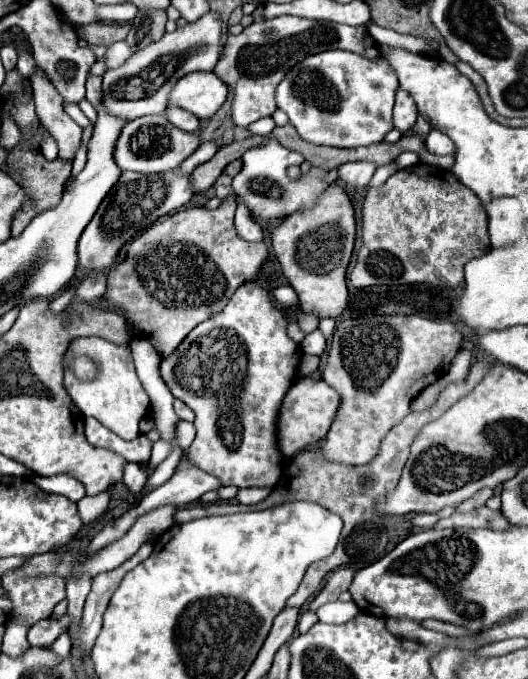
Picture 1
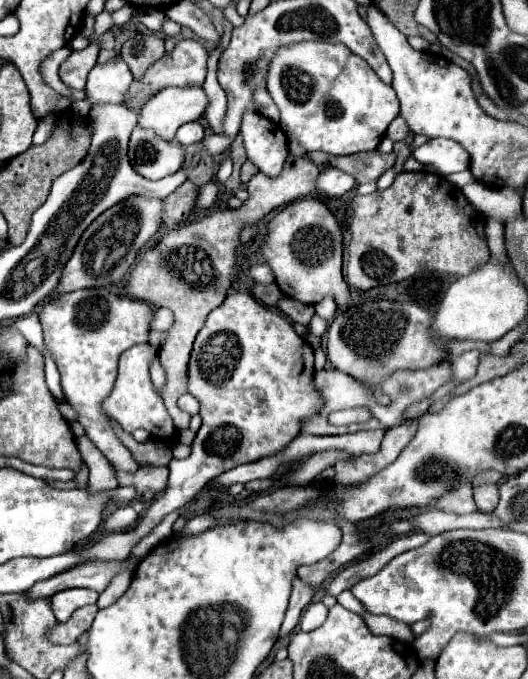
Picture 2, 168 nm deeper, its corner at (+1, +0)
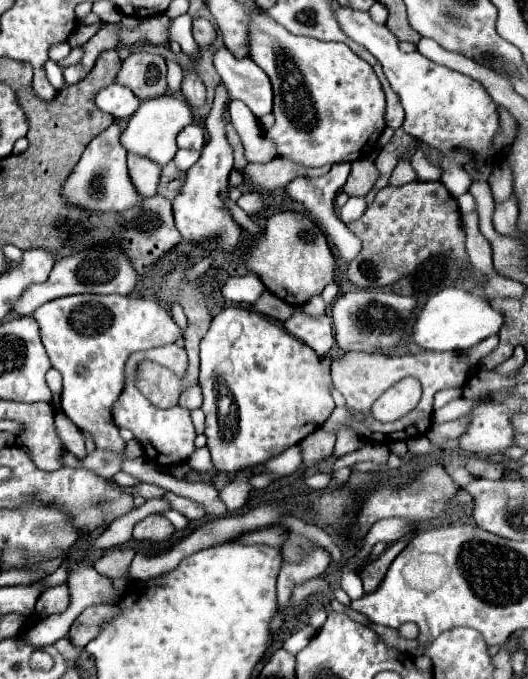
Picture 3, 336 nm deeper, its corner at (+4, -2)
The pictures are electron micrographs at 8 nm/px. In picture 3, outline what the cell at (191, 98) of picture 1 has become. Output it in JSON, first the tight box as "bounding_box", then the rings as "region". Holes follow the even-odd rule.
{"bounding_box":[121,94,193,166],"region":[[[169,94],[159,96],[157,100],[147,100],[141,102],[141,106],[135,110],[135,114],[129,118],[125,130],[121,132],[121,146],[135,154],[135,156],[143,156],[153,160],[159,166],[165,166],[167,162],[173,160],[175,152],[177,152],[177,132],[185,126],[189,126],[193,122],[191,116],[191,106],[179,98],[173,98]]]}

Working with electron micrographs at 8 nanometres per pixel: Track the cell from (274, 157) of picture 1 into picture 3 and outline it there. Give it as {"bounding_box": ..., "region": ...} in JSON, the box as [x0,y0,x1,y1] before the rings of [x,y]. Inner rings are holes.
{"bounding_box":[229,100,275,162],"region":[[[239,100],[229,102],[229,114],[231,114],[231,122],[237,130],[237,134],[243,140],[245,146],[245,156],[249,162],[269,162],[275,158],[273,152],[273,144],[269,144],[269,140],[265,140],[265,134],[257,122],[257,118],[253,116],[253,112]]]}

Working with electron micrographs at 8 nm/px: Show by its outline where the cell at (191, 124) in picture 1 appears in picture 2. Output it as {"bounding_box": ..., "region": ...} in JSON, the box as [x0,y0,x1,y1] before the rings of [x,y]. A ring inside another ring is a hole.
{"bounding_box":[176,122,204,146],"region":[[[188,122],[188,124],[180,126],[176,132],[176,142],[180,142],[182,146],[194,144],[202,138],[204,138],[204,128],[200,126],[200,122]]]}

